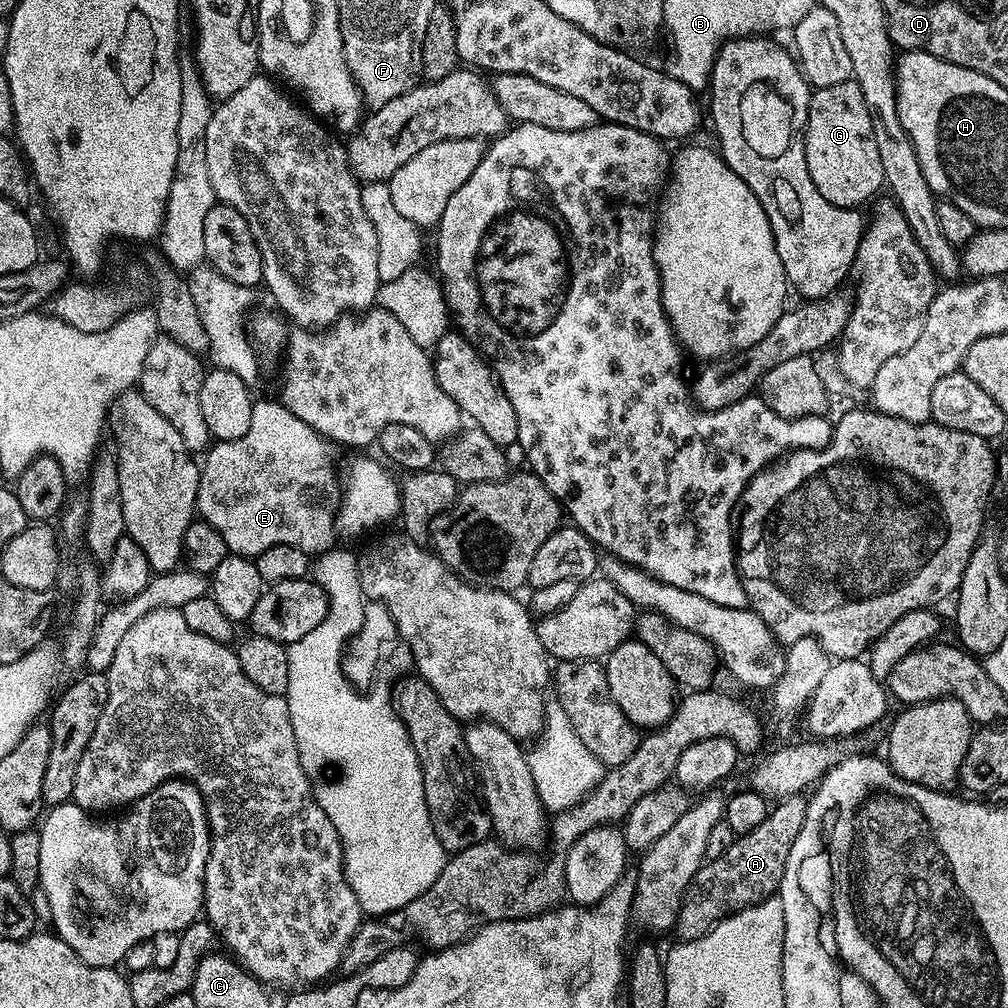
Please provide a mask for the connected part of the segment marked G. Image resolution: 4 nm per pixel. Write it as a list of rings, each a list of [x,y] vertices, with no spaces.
[[[849,78],[846,82],[838,82],[838,86],[818,88],[809,95],[808,116],[804,120],[804,158],[814,190],[835,208],[859,209],[859,204],[866,203],[868,199],[871,201],[877,195],[875,192],[885,187],[874,116],[864,103],[864,95],[855,80]]]

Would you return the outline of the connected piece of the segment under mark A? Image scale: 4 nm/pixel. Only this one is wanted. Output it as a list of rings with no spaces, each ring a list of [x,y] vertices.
[[[807,795],[780,800],[769,811],[768,817],[750,830],[750,834],[733,839],[722,858],[701,864],[684,892],[676,915],[675,935],[680,935],[677,937],[681,941],[702,938],[719,920],[761,904],[773,895],[780,887],[786,858],[790,858],[790,846],[794,846],[794,838],[798,838],[798,830],[802,830],[807,809]]]

